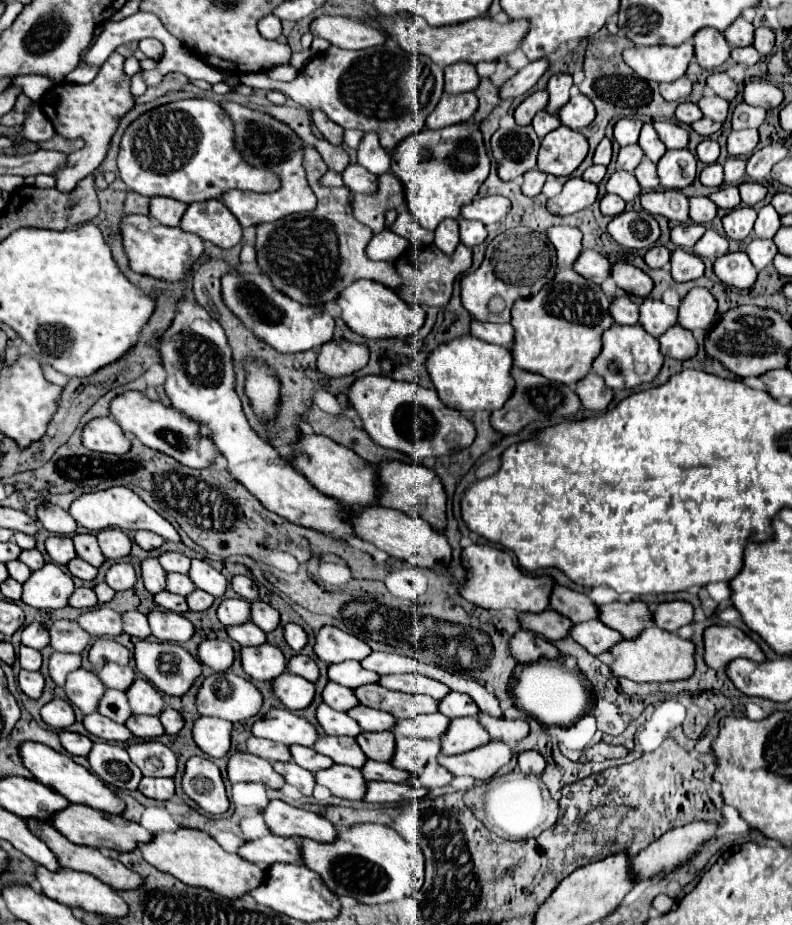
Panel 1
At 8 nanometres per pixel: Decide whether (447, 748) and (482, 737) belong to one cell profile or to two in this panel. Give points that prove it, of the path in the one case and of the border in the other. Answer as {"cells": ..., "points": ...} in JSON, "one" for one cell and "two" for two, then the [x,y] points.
{"cells":"one","points":[[448,741]]}

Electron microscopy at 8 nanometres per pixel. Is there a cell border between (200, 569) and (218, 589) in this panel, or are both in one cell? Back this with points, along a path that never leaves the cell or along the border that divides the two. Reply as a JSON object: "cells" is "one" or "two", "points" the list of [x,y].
{"cells":"one","points":[[215,587]]}

